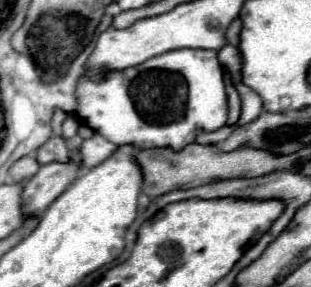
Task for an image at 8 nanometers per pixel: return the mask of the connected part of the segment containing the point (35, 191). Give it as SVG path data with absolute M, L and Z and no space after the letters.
M71 154L69 164L43 164L39 172L25 182L21 192L23 218L41 218L47 206L77 178L81 164L77 154Z

